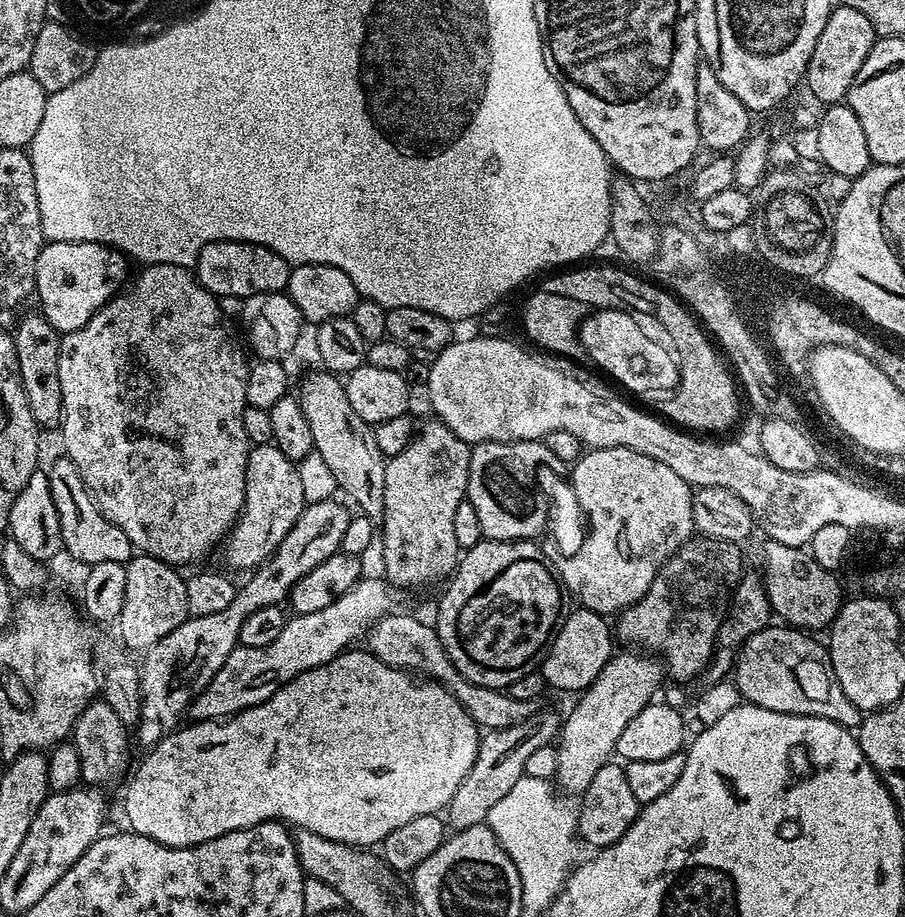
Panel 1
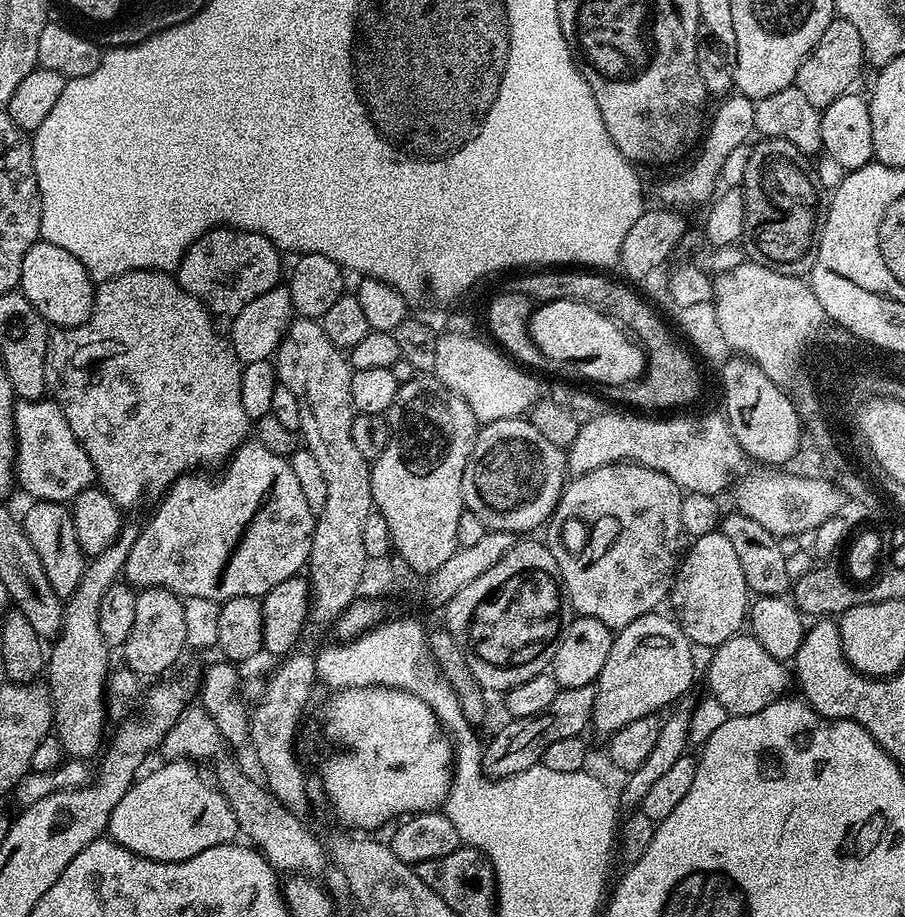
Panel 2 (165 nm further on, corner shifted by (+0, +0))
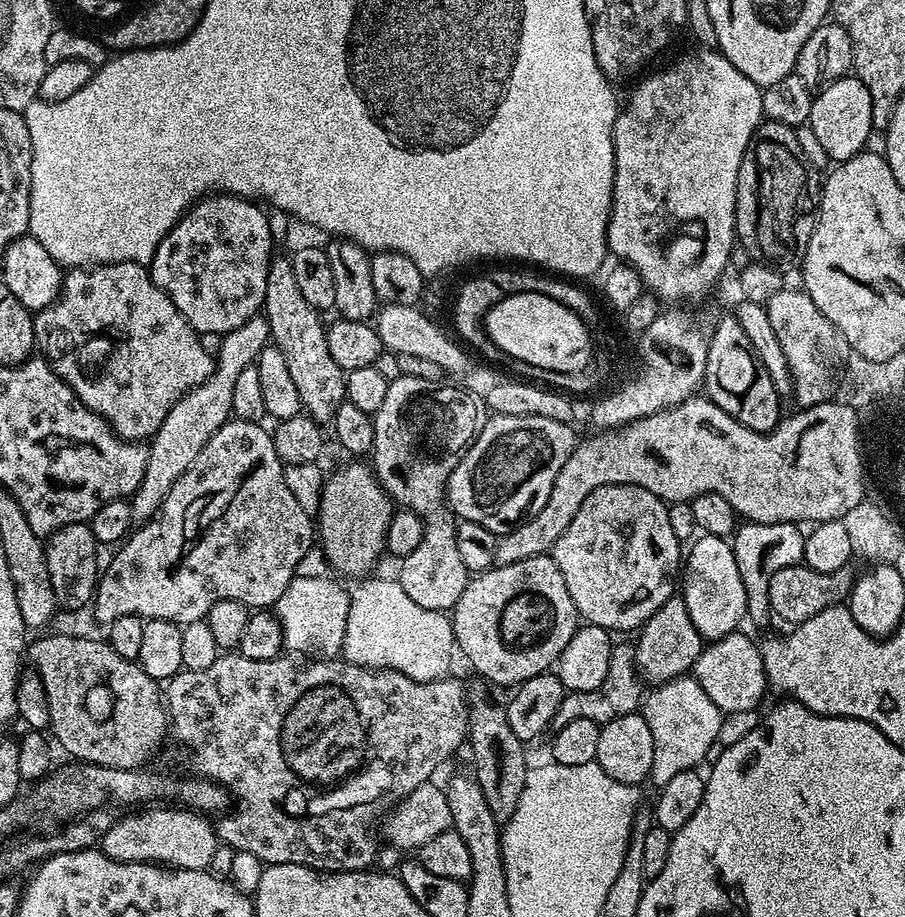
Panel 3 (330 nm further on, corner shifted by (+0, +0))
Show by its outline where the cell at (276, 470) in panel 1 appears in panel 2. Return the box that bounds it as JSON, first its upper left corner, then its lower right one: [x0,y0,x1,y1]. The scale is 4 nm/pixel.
[122,438,316,602]

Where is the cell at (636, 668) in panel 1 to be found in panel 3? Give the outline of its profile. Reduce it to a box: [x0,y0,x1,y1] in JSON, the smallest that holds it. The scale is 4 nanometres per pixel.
[635,594,702,686]

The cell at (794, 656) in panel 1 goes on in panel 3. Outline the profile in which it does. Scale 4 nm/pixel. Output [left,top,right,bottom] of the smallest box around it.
[694,630,769,713]

